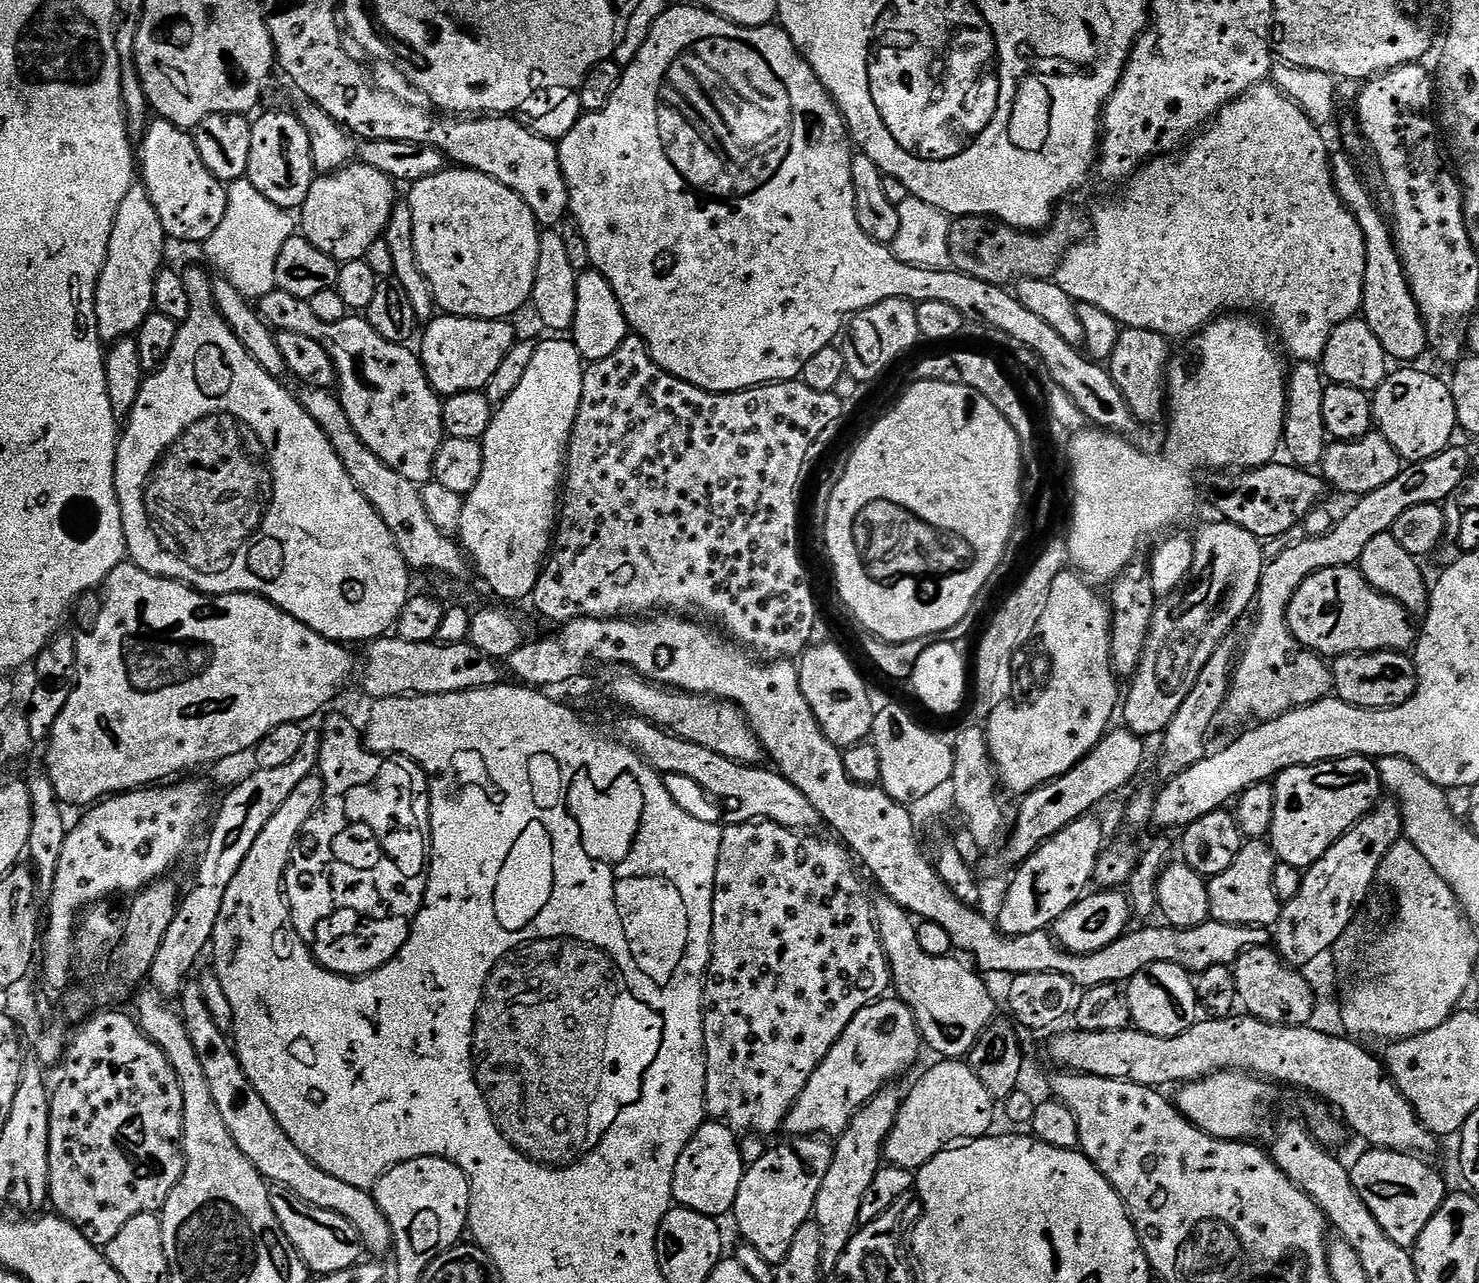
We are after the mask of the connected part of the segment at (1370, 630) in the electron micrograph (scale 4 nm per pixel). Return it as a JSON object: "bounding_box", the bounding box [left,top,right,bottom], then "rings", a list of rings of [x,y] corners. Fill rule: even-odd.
{"bounding_box":[1288,566,1418,658],"rings":[[[1341,566],[1339,568],[1323,568],[1320,572],[1316,572],[1310,578],[1306,578],[1306,582],[1302,582],[1302,586],[1298,586],[1298,590],[1292,596],[1292,600],[1288,603],[1288,625],[1294,634],[1294,638],[1303,648],[1308,648],[1311,652],[1315,652],[1324,658],[1335,658],[1345,656],[1346,654],[1354,654],[1355,652],[1395,652],[1397,650],[1408,650],[1413,647],[1414,641],[1418,635],[1417,629],[1412,628],[1413,617],[1402,607],[1398,601],[1392,600],[1388,596],[1384,596],[1377,589],[1368,584],[1363,574],[1352,566]]]}

